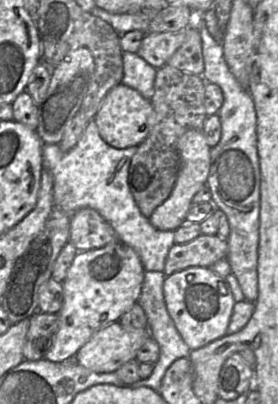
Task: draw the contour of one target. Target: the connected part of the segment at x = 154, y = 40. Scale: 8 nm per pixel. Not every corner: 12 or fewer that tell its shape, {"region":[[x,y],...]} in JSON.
{"region":[[187,28],[147,32],[137,54],[159,69],[182,45]]}

